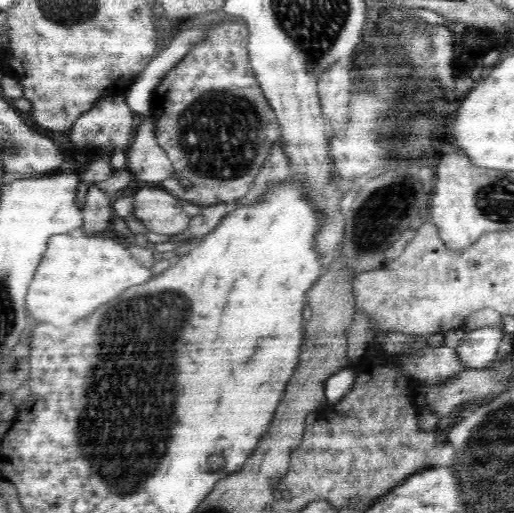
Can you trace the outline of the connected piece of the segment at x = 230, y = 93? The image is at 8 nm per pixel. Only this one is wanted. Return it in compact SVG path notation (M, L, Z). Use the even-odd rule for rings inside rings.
M223 20L223 22L211 27L207 38L197 46L193 46L193 50L177 66L170 69L165 74L160 85L153 93L151 118L154 120L157 143L168 155L168 159L174 169L174 176L164 179L159 183L159 187L169 190L169 192L179 200L201 205L202 207L212 206L218 203L233 202L236 199L242 198L248 192L248 189L252 186L260 169L264 167L268 155L271 153L273 143L280 137L279 122L277 121L275 112L269 105L267 99L263 97L259 82L255 81L255 79L256 77L248 57L248 27L242 21L233 23L227 20ZM181 179L183 179L183 181L189 181L192 187L188 190L184 190L179 182Z

